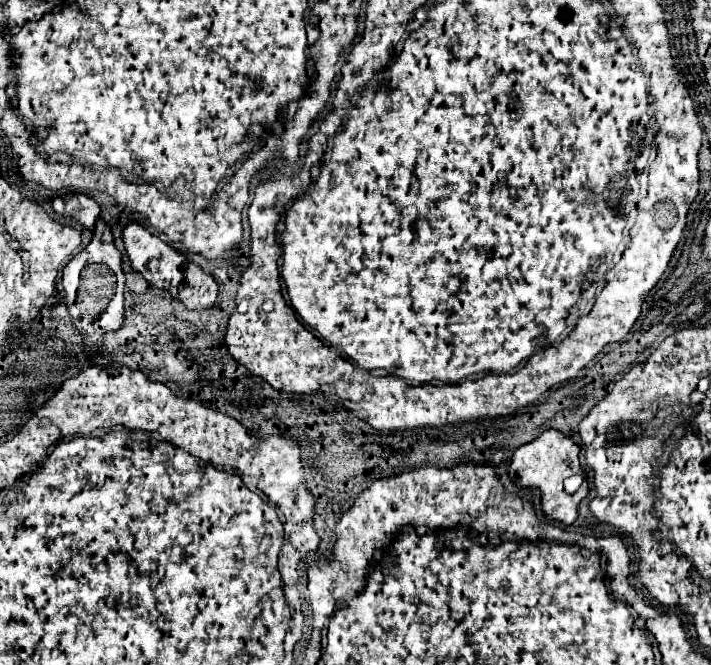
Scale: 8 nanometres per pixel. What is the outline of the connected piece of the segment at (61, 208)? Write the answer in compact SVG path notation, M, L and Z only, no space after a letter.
M63 193L53 199L53 209L65 217L69 213L71 219L77 219L87 229L95 227L101 213L99 205L85 193Z

